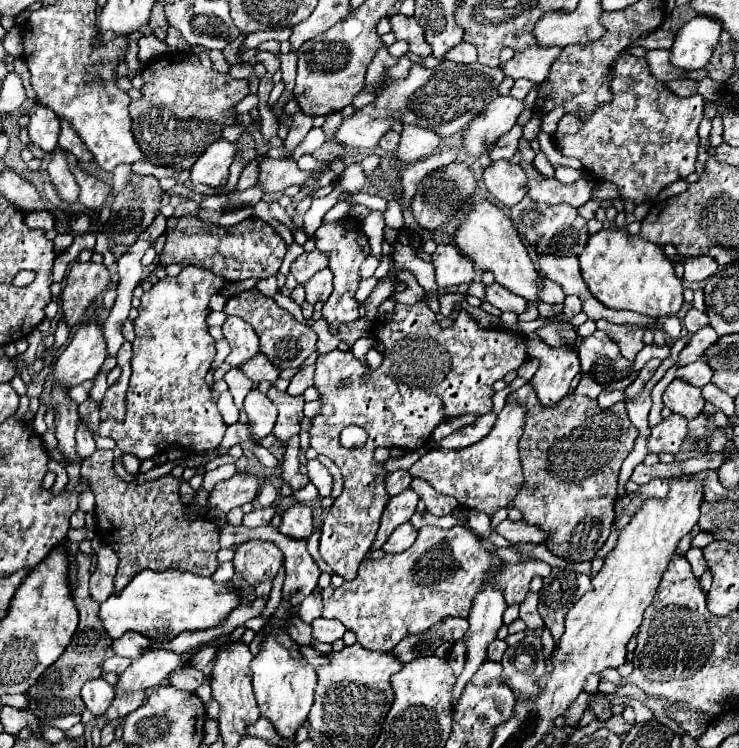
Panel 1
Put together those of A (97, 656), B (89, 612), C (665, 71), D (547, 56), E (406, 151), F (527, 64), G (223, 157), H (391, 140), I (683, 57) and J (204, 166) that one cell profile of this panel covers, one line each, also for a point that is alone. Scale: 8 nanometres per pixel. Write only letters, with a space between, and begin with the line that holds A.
A B
C
D F
E
G J
H
I

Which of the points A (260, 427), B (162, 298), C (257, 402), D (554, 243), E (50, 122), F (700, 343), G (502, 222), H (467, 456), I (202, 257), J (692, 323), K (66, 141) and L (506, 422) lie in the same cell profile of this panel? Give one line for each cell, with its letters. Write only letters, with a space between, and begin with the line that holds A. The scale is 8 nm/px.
A C
B
D
E
F
G
H L
I
J
K

